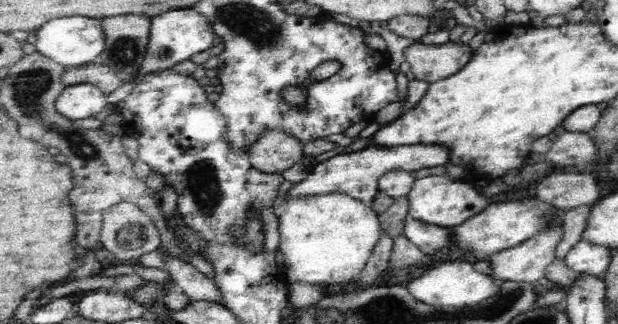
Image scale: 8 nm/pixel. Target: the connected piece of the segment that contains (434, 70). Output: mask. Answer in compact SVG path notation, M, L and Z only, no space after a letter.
M415 41L404 50L404 57L411 65L415 78L425 80L427 84L455 76L471 62L474 54L468 44L460 41L438 45Z

